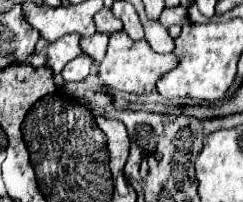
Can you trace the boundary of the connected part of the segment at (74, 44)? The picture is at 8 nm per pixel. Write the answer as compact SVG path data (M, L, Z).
M69 33L65 35L63 39L55 41L55 43L49 43L47 49L39 55L33 55L31 57L31 65L33 67L51 67L53 73L61 73L61 69L71 61L75 59L77 55L81 55L81 49L79 49L79 35L75 33Z

